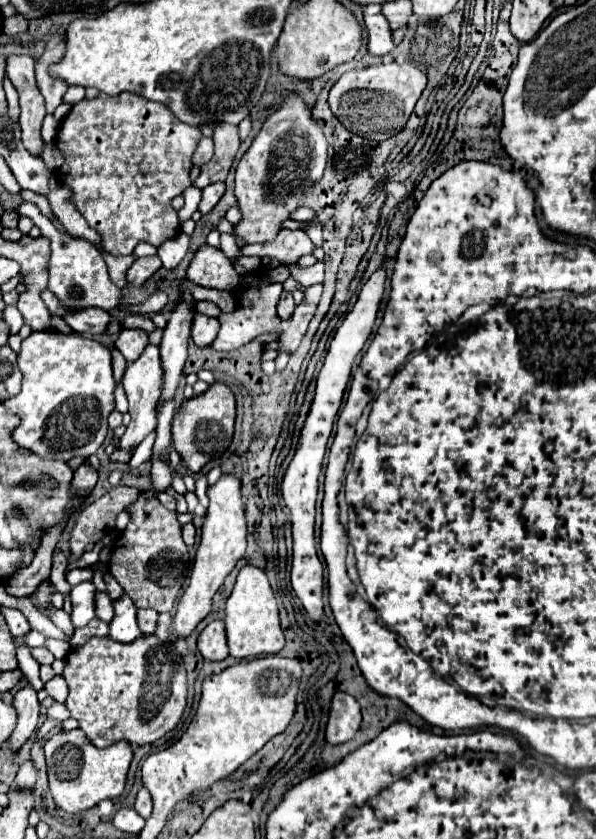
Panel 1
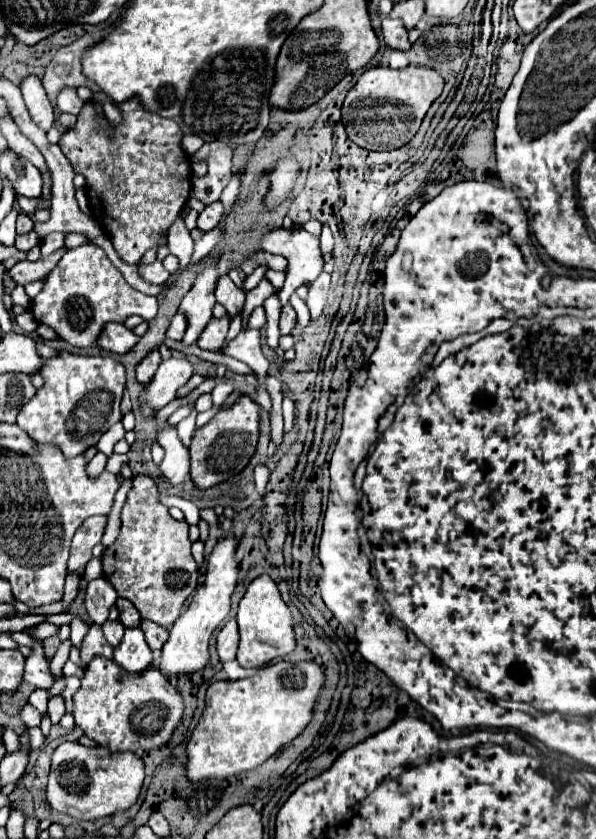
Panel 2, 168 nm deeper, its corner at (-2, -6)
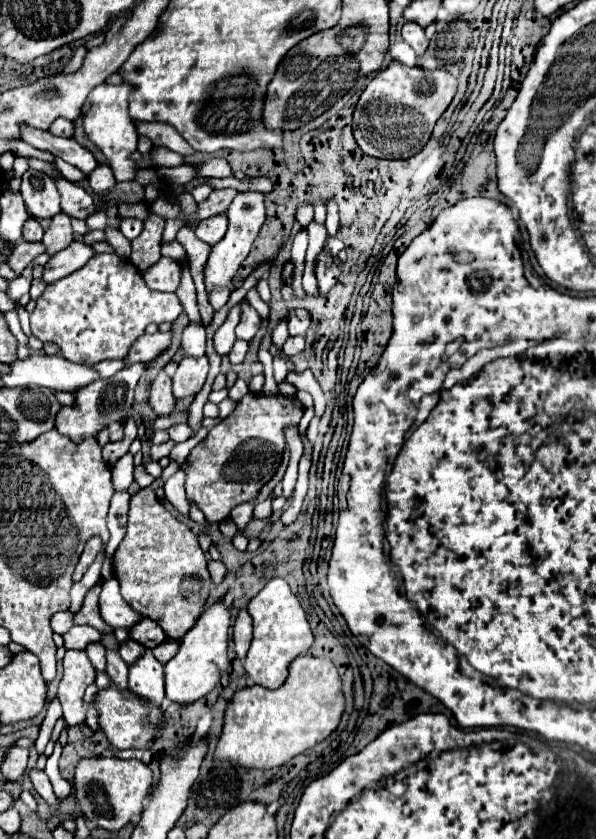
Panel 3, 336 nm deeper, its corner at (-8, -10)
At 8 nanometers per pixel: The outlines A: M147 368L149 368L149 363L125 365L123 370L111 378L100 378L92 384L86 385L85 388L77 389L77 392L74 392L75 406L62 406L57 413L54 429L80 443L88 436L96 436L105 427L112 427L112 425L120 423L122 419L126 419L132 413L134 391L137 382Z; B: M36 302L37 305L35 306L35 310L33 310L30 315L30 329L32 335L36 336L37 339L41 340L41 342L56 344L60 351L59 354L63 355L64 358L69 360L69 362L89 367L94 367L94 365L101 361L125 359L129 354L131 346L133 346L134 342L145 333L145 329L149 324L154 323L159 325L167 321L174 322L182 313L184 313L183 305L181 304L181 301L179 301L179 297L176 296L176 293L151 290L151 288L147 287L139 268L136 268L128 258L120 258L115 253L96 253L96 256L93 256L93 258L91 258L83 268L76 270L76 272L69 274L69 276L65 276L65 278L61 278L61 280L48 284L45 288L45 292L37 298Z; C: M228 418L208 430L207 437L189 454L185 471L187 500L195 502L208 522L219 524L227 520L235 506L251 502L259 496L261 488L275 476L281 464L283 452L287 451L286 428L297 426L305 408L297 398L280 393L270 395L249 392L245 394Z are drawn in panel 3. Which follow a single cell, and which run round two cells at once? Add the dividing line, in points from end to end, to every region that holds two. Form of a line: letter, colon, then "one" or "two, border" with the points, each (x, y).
A: one
B: one
C: one

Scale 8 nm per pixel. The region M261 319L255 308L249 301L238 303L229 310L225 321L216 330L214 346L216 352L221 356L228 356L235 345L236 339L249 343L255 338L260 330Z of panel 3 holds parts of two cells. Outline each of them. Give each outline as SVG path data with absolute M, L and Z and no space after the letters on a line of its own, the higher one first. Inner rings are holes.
M243 301L241 321L236 327L236 339L244 340L246 343L251 342L260 330L261 319L249 301Z
M242 303L236 304L229 310L225 321L216 330L214 346L216 352L221 356L228 356L236 341L236 327L241 321Z

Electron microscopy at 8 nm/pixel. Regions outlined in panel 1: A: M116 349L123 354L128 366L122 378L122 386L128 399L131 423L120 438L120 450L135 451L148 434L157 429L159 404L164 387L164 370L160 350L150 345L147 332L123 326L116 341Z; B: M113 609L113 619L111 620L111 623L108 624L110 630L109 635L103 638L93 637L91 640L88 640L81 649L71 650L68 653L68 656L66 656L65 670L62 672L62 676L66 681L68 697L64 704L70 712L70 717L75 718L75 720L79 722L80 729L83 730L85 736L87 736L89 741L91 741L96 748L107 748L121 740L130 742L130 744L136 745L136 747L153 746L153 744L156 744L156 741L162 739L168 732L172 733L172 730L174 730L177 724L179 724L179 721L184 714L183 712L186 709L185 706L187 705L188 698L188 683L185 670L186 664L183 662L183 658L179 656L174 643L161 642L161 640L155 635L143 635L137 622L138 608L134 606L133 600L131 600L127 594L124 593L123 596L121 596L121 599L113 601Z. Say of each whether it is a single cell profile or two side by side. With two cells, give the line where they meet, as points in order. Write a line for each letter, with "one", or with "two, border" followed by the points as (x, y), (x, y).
A: two, border (149, 345), (134, 361), (128, 363)
B: two, border (107, 635), (115, 641), (126, 644), (144, 635)

